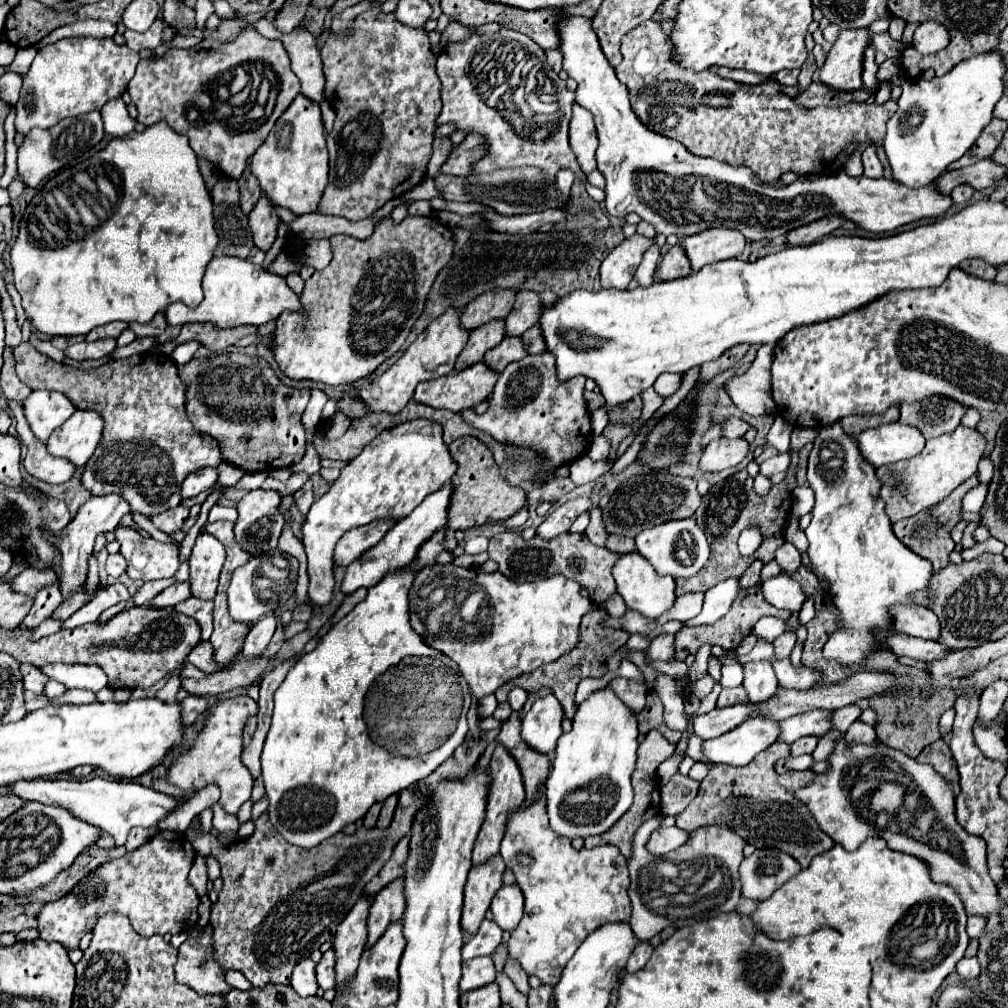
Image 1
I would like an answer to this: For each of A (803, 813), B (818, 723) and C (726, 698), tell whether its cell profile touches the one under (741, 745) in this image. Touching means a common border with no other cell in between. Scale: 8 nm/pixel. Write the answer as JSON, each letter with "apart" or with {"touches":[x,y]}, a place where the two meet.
{"A":{"touches":[746,763]},"B":{"touches":[779,731]},"C":"apart"}

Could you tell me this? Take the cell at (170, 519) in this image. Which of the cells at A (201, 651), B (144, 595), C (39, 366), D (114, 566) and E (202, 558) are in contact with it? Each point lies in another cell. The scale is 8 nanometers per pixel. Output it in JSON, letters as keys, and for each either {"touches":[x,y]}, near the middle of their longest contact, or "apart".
{"A":"apart","B":"apart","C":{"touches":[165,511]},"D":"apart","E":"apart"}

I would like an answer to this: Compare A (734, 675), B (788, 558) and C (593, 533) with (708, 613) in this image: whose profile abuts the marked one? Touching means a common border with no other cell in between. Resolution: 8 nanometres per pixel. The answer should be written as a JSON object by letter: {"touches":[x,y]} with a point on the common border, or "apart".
{"A":"apart","B":"apart","C":"apart"}

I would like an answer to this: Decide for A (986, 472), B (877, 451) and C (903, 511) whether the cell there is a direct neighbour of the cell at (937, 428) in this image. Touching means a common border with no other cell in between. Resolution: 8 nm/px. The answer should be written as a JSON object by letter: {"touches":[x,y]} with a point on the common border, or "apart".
{"A":"apart","B":{"touches":[915,427]},"C":{"touches":[944,433]}}

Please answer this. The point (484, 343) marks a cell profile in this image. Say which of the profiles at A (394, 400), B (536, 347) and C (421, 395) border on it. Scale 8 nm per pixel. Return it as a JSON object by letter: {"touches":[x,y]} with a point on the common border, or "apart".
{"A":{"touches":[461,351]},"B":"apart","C":{"touches":[469,366]}}

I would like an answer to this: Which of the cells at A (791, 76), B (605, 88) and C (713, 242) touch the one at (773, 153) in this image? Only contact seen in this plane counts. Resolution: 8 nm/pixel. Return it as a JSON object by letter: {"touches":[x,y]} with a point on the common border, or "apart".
{"A":{"touches":[778,81]},"B":{"touches":[680,141]},"C":"apart"}

